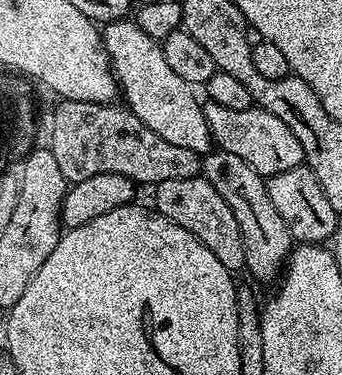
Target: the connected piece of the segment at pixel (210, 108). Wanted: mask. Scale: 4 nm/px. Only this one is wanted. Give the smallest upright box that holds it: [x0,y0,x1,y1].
[202,100,304,176]

